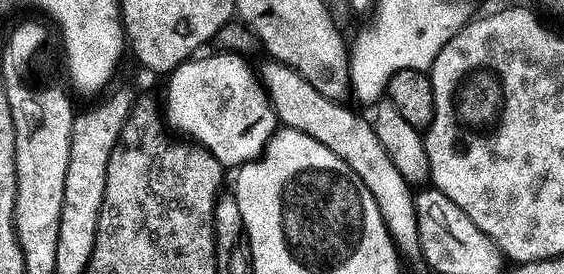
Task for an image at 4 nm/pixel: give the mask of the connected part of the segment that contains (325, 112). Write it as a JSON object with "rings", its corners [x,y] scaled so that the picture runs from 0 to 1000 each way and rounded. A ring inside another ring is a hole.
{"rings":[[[473,223],[466,252],[461,248],[459,281],[477,343],[493,445],[562,507],[571,533],[615,595],[668,726],[670,763],[702,898],[713,920],[738,927],[746,905],[738,708],[676,529],[663,453],[652,431],[647,438],[608,391],[599,365],[573,354],[537,277],[505,237]]]}

